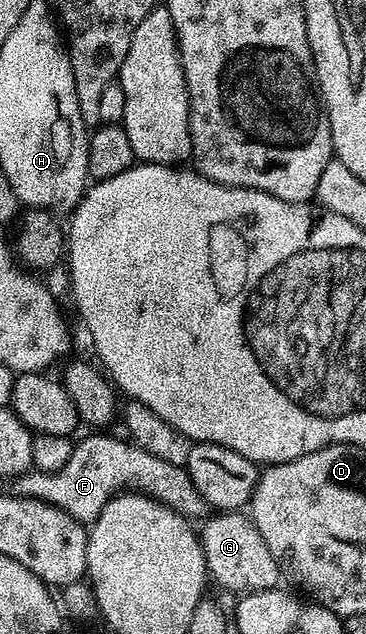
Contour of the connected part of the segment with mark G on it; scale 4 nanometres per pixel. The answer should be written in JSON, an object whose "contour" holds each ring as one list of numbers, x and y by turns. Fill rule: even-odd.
{"contour":[[215,512,202,526,203,530,198,531,199,543,203,546,210,581,214,585,216,582,216,587,242,596,258,590,274,590,280,585,281,575,277,560,273,560,265,540,261,540,261,532,257,532,246,513]]}

